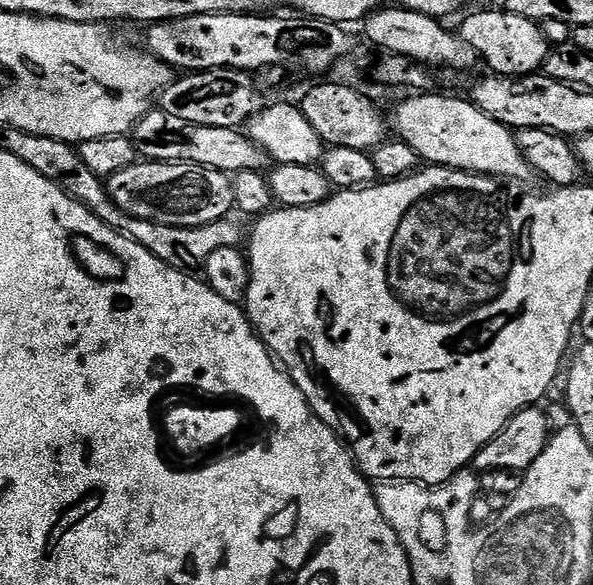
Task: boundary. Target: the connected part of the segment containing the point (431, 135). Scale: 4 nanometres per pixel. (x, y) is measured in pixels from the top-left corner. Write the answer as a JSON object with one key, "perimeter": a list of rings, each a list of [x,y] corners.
{"perimeter":[[[416,93],[408,99],[405,103],[400,103],[396,107],[396,127],[394,123],[394,131],[399,138],[408,143],[416,151],[416,154],[420,156],[421,160],[425,164],[435,165],[438,167],[453,167],[455,171],[471,171],[473,175],[490,175],[494,179],[501,181],[509,181],[508,179],[524,179],[527,175],[530,175],[530,168],[528,163],[522,157],[518,145],[516,144],[515,134],[509,128],[503,127],[498,121],[494,121],[494,117],[490,117],[486,113],[482,113],[482,109],[478,109],[475,103],[464,99],[447,99],[444,95],[436,95],[437,93]]]}

